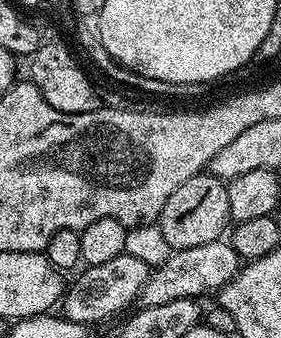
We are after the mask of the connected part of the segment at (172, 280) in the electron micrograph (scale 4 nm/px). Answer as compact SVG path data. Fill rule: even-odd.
M224 238L207 241L207 245L194 245L192 249L170 251L163 265L150 270L147 285L143 285L141 290L140 306L167 305L170 301L197 299L207 294L208 291L216 293L223 285L227 285L227 281L236 277L242 266L243 261L235 253L233 246Z

